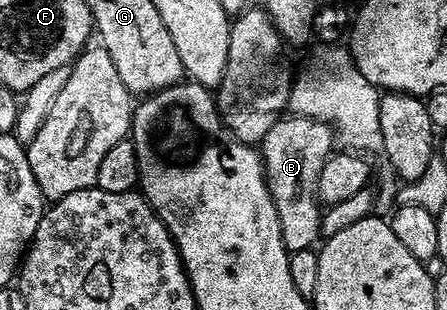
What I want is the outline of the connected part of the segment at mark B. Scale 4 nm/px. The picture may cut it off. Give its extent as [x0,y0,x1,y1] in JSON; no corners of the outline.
[260,115,332,253]

